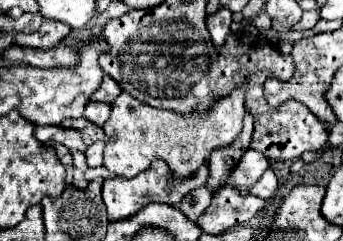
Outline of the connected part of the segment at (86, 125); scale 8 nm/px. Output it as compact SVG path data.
M75 118L75 120L65 120L65 124L69 128L75 128L75 130L81 130L83 134L83 142L89 146L97 140L103 140L105 142L105 132L101 126L93 126L93 122L89 122L87 118Z

